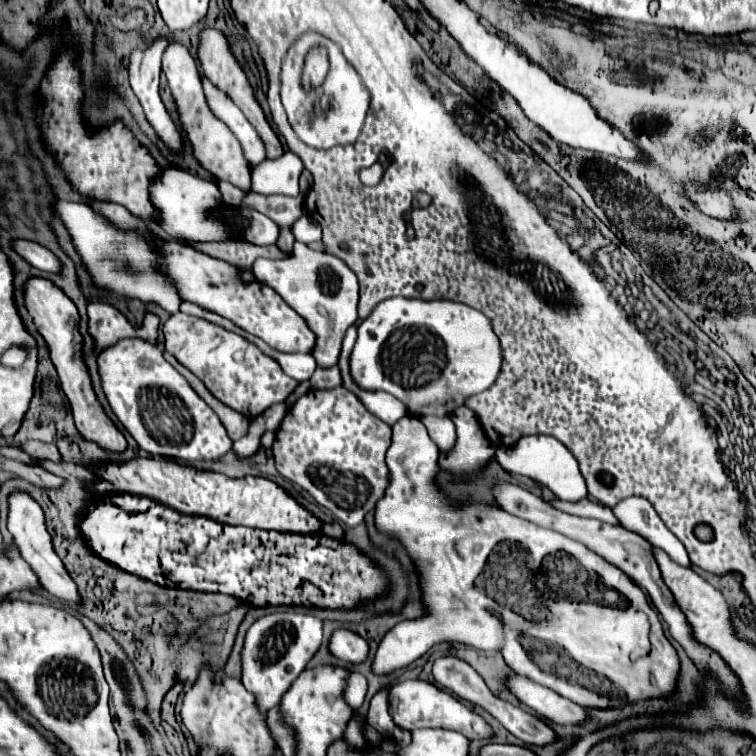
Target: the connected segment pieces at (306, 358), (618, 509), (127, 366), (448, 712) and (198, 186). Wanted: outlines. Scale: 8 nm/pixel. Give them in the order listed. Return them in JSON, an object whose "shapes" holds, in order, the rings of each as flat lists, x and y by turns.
{"shapes":[[[249,335,247,341,251,341,253,345,257,345,265,355,275,357,279,361,283,373,287,373,295,381,307,381,307,379,311,379,311,375,315,371,315,359,313,359,311,353,309,355,299,355,299,353,287,355,287,353,279,353,275,349,271,349,269,345,265,345,259,337,253,337,253,335]],[[628,497,621,500,613,509,620,524,633,533,645,537,651,545,663,549,675,563,689,567,689,555,683,543,665,527,651,503,643,497]],[[123,339,105,349,97,365,111,411,149,455,195,463,221,461,221,457,231,451,233,441,217,413,191,389,187,379,165,361,159,347,141,339]],[[409,679,409,681,401,681,401,683,393,685,393,689,389,693,389,713,391,713,393,721,401,729,407,729,407,731,421,729,421,727,443,727,443,729,457,731,471,741,487,741,495,735,483,715,475,713,473,709,465,707,451,693,447,693,447,691,439,689,437,685,423,681,423,679]],[[165,169,151,185,151,201,159,209,163,231,175,241,221,241,229,233,223,219,213,215,213,207,221,207,223,199,215,183,199,179,181,169]]]}

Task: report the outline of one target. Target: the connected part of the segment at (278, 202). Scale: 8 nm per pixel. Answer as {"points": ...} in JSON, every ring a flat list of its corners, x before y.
{"points":[[303,171,301,175,301,193,297,197,285,197,285,195,261,195,255,191,247,191,241,205,243,207,251,207,267,217,271,217,273,221,279,223,281,227,281,239,277,241,277,247,285,253,293,251,293,235,289,233,291,223,301,217,305,213,305,195,307,189,311,187,313,177,309,171]]}

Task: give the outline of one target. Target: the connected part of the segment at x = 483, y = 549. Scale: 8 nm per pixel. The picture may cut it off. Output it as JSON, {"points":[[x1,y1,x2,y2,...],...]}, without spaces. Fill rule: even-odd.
{"points":[[403,417,401,421,397,421,395,425,393,425,393,441,391,441,391,447,389,447,389,451,387,451,387,467,389,467,389,471,391,471,391,483,389,483,389,487,387,487,387,491,385,491,385,495,383,495,383,499,379,499,379,503,377,503,377,513,375,513,375,523,377,523,377,527,379,527,379,531,383,531,383,533,391,533,391,535,397,535,401,541,403,541,403,545,407,547,407,551,409,551,409,555,415,559,415,563,417,563,417,567,419,567,419,573,421,573,421,587,423,587,423,591,425,591,425,597,423,597,423,601,425,601,425,605,427,605,427,609,429,609,429,615,427,617,423,617,423,619,415,619,415,621,403,621,403,623,399,623,397,627,393,627,381,641,379,641,379,647,377,647,377,653,375,653,375,659,373,659,373,663,371,663,371,671,375,673,375,675,389,675,389,673,393,673,393,671,397,671,397,669,403,669,403,667,407,667,409,663,413,663,415,659,419,659,425,651,429,651,429,647,431,645,435,645,435,643,441,643,441,641,459,641,459,643,465,643,465,645,471,645,471,647,475,647,475,649,481,649,481,651,499,651,501,655,503,655,503,659,505,659,505,663,517,673,517,675,523,675,523,677,529,677,531,681,537,681,539,685,545,685,545,687,549,687,549,689,553,689,555,693,559,693,561,697,565,697,565,699,571,699,571,701,575,701,575,703,579,703,579,705,583,705,583,707,589,707,589,709,615,709,615,707,619,707,617,703,615,703,615,699,627,699,629,703,639,703,639,701,647,701,647,699,669,699,669,697,673,697,675,693,677,693,677,687,679,687,679,673,681,673,681,659,679,659,679,655,677,655,677,651,675,651,675,647,669,643,669,639,665,637,665,633,663,633,663,627,661,627,661,621,659,621,659,615,657,615,657,611,653,609,653,643,651,643,651,621,649,621,649,613,651,613,651,605,649,605,649,601,647,601,647,597,645,597,645,593,641,591,641,587,633,581,633,579,629,579,619,567,615,567,613,563,609,563,607,559,603,559,601,555,597,555,597,553,593,553,591,549,587,549,585,545,581,545,581,543,577,543,577,541,573,541,573,539,569,539,569,537,565,537,565,535,561,535,561,533,557,533,557,531,551,531,551,529,543,529,543,527,537,527,535,523,529,523,529,521,525,521,525,519,519,519,519,517,513,517,513,515,509,515,507,511,503,511,503,509,493,509,493,507,481,507,481,505,469,505,469,507,461,507,461,509,457,509,457,507,451,507,449,503,447,503,447,499,441,495,441,491,435,487,435,483,433,483,433,477,435,477,435,473,439,471,439,467,437,467,437,455,439,455,439,449,437,449,437,445,429,439,429,435,427,435,427,429,425,429,425,425,417,419,417,417],[547,553,551,555,551,553,567,553,569,555,569,559,573,559,573,561,577,561,583,569,587,569,589,573,595,573,597,575,597,579,599,579,599,583,603,583,605,587,611,587,611,589,621,589,621,597,625,597,627,601,629,601,629,609,627,609,627,605,621,605,621,607,611,607,611,605,601,605,601,603,595,603,595,601,587,601,587,599,577,599,577,597,573,597,573,587,569,587,567,583,569,583,569,577,567,575,563,575,563,577,559,577,557,573,553,575,553,569,555,569,555,559,547,559],[549,581,555,581,555,583,559,583,559,587,555,587,555,589,559,589,559,591,555,591,551,585,549,585],[645,627,649,627,649,647,647,647,647,651,643,651,643,645,645,645,645,641,643,641,643,637,641,637,641,629,645,629],[521,637,533,637,535,641,539,641,539,643,553,643,553,645,559,645,559,647,563,647,565,649,565,653,571,657,571,659,575,659,579,665,583,665,583,667,587,667,587,669,591,669,591,671,595,671,595,673,599,673,599,675,603,675,603,677,607,677,617,689,613,689,611,691,611,697,609,695,605,695,605,697,597,697,597,691,593,691,593,689,589,689,589,687,583,687,579,681,575,681,575,679,565,679,565,677,561,677,561,675,557,675,551,667,549,669,545,669,543,665,551,665,551,663,531,663,531,649,529,647,525,647,523,643,521,643]]}

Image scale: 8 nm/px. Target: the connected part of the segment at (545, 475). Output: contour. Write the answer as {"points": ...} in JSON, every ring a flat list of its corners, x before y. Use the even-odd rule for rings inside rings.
{"points":[[529,435,519,439,513,447,499,447,495,459,505,471,513,475,525,475,549,487,563,501,581,501,587,497,587,483,579,471,577,459,561,441,549,435]]}

